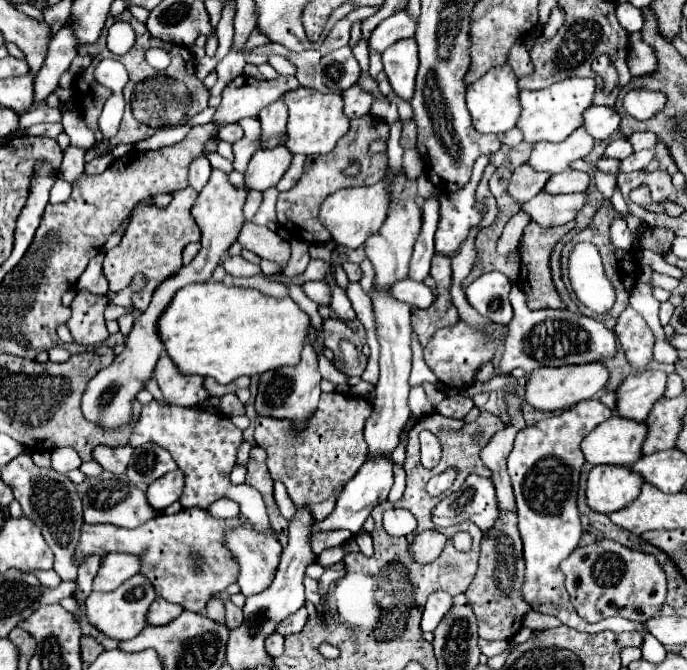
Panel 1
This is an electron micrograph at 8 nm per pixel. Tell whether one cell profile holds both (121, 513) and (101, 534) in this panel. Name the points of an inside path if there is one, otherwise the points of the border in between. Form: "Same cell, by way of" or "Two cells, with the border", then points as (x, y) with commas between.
Two cells, with the border (85, 524), (110, 524), (117, 525), (121, 528), (135, 529), (136, 527), (139, 527), (141, 524), (146, 523), (146, 521), (156, 518), (157, 514)

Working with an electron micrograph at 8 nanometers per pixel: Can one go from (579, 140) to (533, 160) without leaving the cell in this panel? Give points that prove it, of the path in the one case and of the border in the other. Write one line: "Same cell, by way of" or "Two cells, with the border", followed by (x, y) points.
Same cell, by way of (556, 159)

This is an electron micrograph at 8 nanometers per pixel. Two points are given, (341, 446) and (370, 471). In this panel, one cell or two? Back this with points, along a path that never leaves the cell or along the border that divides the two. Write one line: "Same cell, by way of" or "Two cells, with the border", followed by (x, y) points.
Two cells, with the border (313, 520), (324, 520), (328, 515), (332, 514), (342, 489), (344, 489), (348, 481), (354, 478), (354, 475), (360, 470), (367, 456), (369, 456)

